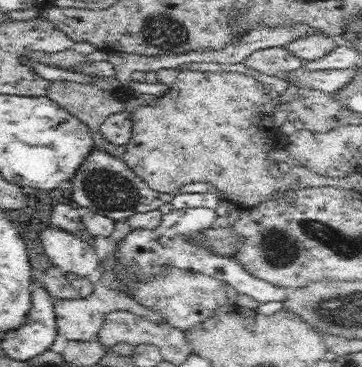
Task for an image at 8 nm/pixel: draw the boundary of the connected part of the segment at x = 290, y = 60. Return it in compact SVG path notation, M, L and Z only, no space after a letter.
M272 46L252 52L244 61L244 65L268 75L290 72L301 66L300 58L288 48Z

